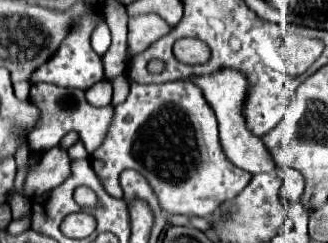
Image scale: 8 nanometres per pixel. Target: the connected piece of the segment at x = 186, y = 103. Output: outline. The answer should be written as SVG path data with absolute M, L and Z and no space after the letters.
M189 80L163 84L133 82L127 100L113 106L109 132L89 160L113 198L123 198L119 174L133 168L149 180L165 212L183 216L209 218L251 180L251 174L231 166L225 158L219 144L215 114L207 106L203 92Z

